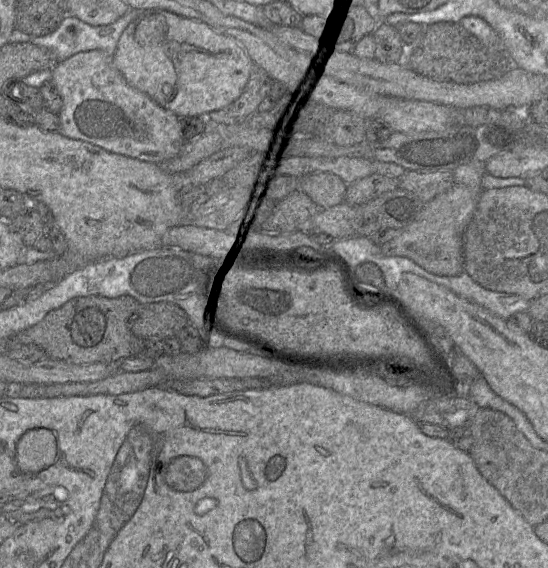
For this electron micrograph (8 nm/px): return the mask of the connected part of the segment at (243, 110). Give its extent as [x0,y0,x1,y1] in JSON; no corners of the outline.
[206,67,272,124]

